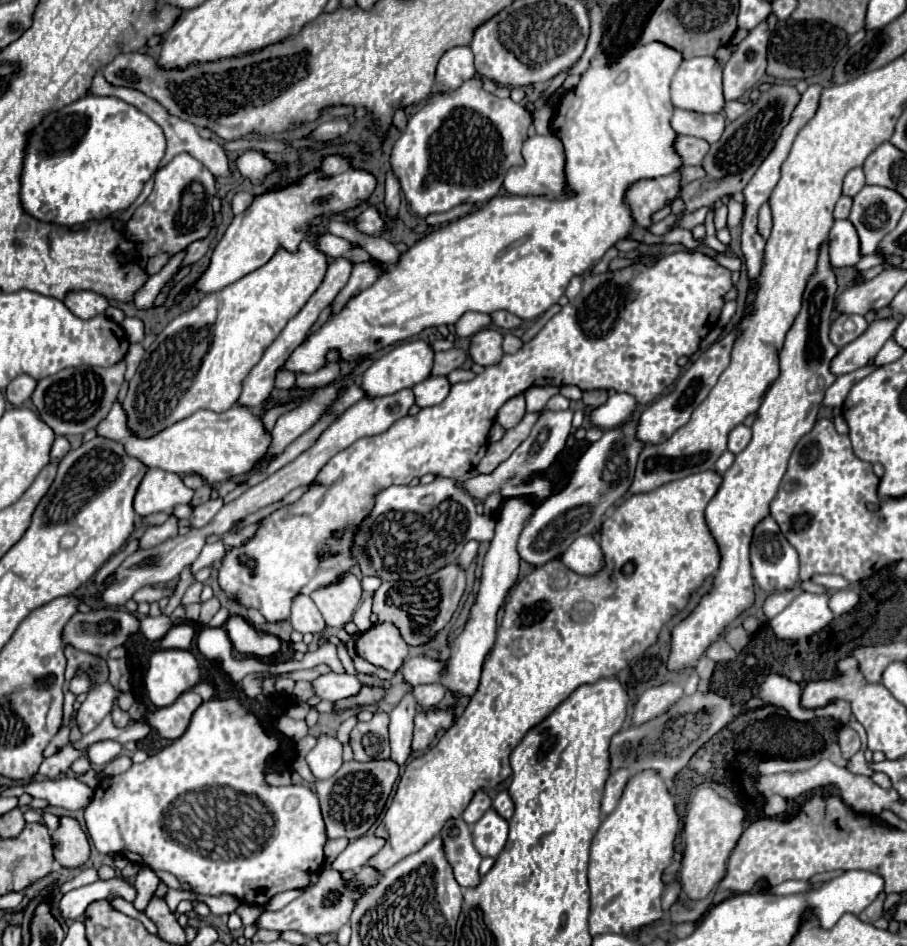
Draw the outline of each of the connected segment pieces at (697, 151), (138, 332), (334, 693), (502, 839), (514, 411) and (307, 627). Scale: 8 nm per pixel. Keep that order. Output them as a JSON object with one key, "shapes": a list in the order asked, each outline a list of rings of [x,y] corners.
{"shapes":[[[[678,135],[674,141],[674,149],[682,159],[682,165],[702,165],[704,155],[708,153],[708,143],[698,137]]],[[[126,317],[121,326],[128,335],[130,343],[140,343],[144,339],[144,323],[140,319]]],[[[326,673],[320,675],[312,681],[312,689],[314,695],[326,701],[338,701],[342,697],[350,697],[354,693],[358,693],[358,689],[362,687],[362,683],[356,679],[356,675],[348,675],[348,673]]],[[[490,809],[478,823],[474,823],[472,837],[474,837],[474,847],[482,857],[496,857],[506,845],[508,823],[502,817],[498,817],[494,809]]],[[[518,395],[518,397],[512,397],[510,401],[506,401],[502,405],[502,409],[496,415],[496,423],[500,427],[504,427],[504,429],[512,429],[512,427],[516,427],[522,421],[524,415],[526,415],[524,395]]],[[[296,595],[292,601],[292,615],[290,623],[300,633],[320,633],[326,623],[322,621],[322,615],[314,601],[308,595]]]]}

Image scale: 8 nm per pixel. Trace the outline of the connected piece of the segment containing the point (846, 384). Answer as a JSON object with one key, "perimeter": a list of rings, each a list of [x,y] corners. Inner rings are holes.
{"perimeter":[[[862,367],[862,369],[856,369],[852,373],[846,373],[846,375],[840,375],[828,389],[826,389],[826,395],[824,395],[824,401],[822,401],[822,407],[828,407],[828,409],[834,409],[834,407],[842,407],[850,387],[864,379],[868,373],[872,373],[870,367]]]}

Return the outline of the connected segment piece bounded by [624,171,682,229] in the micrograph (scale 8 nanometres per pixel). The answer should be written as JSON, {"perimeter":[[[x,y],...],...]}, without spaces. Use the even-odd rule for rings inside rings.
{"perimeter":[[[674,171],[656,179],[640,179],[626,189],[624,203],[630,207],[636,225],[648,229],[652,225],[652,215],[676,199],[680,177],[680,171]]]}

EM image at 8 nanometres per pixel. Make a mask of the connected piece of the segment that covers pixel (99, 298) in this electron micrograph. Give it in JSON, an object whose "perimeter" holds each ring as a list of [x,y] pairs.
{"perimeter":[[[68,291],[66,297],[62,299],[62,303],[74,315],[78,315],[82,319],[96,317],[96,315],[104,313],[108,307],[108,299],[100,293],[94,293],[94,291]]]}

